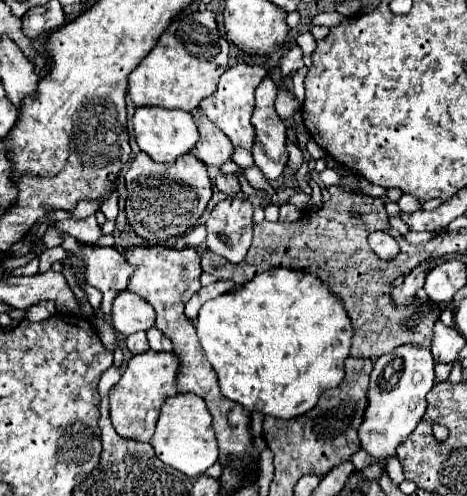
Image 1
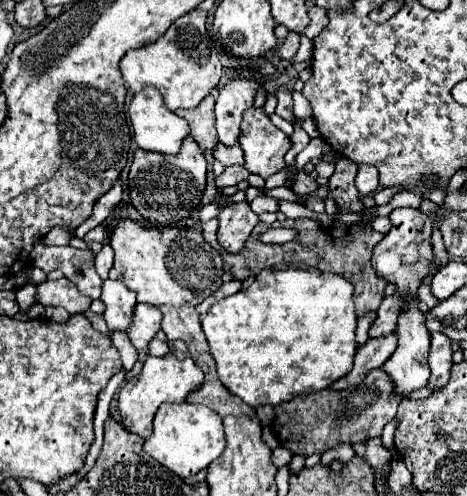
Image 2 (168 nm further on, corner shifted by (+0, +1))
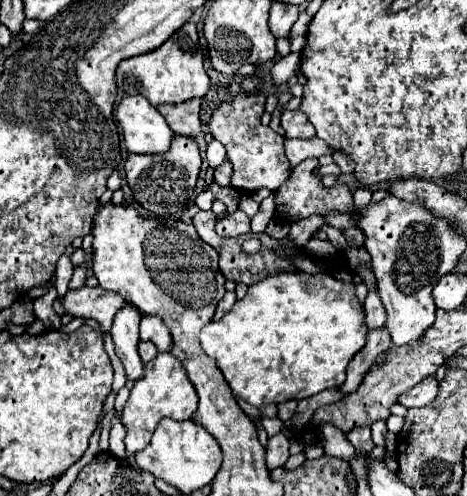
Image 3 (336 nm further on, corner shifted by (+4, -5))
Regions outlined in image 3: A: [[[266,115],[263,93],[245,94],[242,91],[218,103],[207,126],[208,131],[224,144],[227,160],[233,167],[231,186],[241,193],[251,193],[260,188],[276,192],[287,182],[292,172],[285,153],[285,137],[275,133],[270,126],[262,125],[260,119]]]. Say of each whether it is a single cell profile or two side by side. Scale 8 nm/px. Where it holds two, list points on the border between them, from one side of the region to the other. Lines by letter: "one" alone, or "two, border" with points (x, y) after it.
A: one

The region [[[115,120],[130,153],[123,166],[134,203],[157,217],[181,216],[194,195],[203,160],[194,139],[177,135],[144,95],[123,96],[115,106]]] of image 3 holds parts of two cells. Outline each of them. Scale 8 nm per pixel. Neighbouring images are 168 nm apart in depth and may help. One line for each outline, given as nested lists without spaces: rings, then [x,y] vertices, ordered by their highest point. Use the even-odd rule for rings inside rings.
[[[144,95],[123,96],[115,106],[115,120],[118,122],[120,135],[122,135],[125,147],[130,154],[164,154],[170,150],[174,136],[176,136],[168,120]]]
[[[176,134],[170,150],[164,154],[127,155],[123,169],[133,193],[134,203],[138,203],[142,210],[157,217],[181,216],[188,207],[188,201],[194,195],[196,180],[199,179],[198,174],[203,164],[198,148],[199,146],[194,139]]]

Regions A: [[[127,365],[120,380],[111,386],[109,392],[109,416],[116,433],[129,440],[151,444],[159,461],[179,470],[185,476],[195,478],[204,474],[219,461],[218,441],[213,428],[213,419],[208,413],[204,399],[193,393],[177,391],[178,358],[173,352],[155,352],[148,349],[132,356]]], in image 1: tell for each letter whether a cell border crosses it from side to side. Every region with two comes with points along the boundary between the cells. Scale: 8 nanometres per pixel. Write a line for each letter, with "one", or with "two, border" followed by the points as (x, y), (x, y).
A: two, border (178, 393), (169, 396), (161, 405), (149, 443)

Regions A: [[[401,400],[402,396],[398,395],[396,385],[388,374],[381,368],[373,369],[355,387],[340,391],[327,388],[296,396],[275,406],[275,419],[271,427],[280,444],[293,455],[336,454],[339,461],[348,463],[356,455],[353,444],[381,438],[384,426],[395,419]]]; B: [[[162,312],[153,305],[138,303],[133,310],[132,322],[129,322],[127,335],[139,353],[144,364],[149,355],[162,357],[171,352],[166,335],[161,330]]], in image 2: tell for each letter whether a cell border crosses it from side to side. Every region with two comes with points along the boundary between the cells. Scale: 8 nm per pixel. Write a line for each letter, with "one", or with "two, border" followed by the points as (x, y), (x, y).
A: two, border (352, 445), (348, 442), (340, 442), (324, 453)
B: two, border (161, 330), (148, 342), (149, 354)

